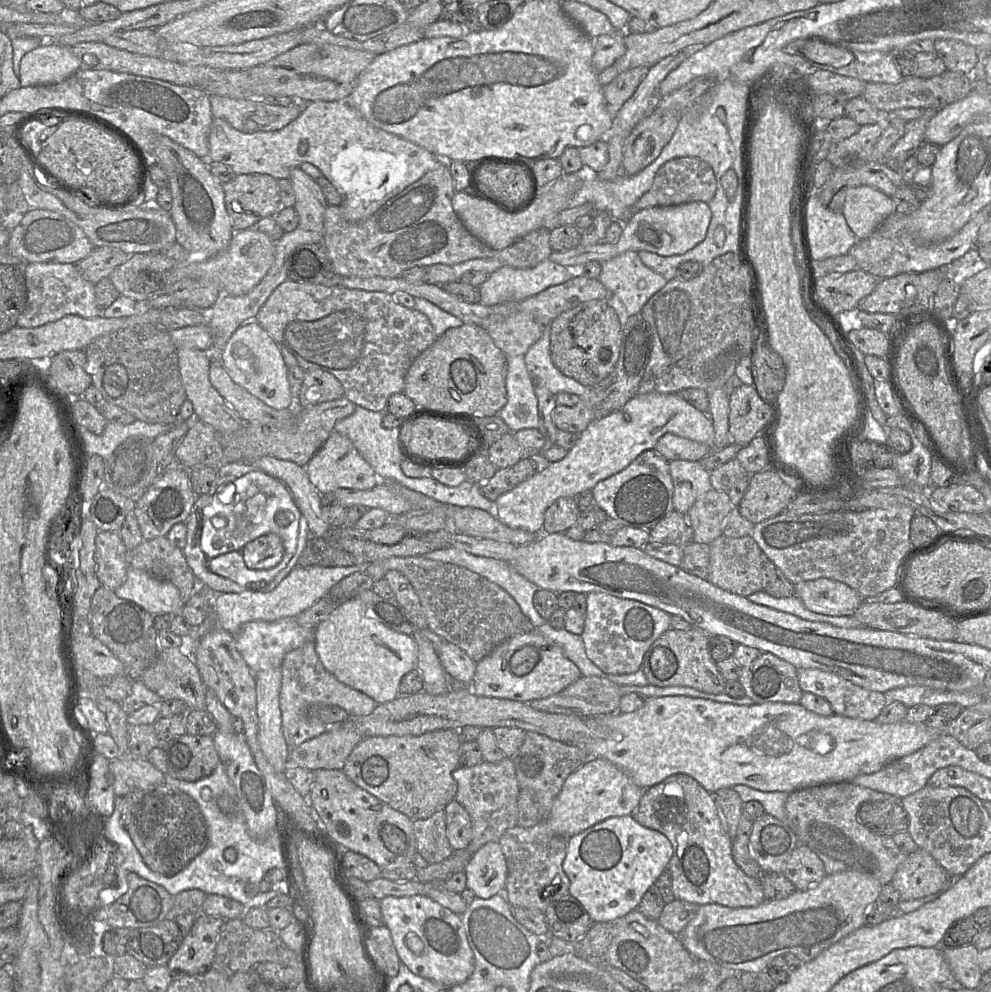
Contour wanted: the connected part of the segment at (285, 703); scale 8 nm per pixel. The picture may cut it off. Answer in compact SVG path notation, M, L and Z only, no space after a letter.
M309 641L286 654L281 665L281 671L280 709L282 733L289 750L322 734L328 728L327 725L321 722L308 719L307 707L309 705L322 703L337 706L345 710L350 718L371 714L378 705L371 697L347 686L329 673L315 651L314 641Z

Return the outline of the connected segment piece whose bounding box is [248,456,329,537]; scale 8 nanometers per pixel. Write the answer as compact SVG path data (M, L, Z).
M264 456L248 463L289 487L301 515L307 519L310 537L323 537L327 534L329 525L321 513L322 495L310 482L305 467L272 456Z

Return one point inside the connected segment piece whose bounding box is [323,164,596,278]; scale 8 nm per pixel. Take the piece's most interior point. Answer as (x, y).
(418, 227)

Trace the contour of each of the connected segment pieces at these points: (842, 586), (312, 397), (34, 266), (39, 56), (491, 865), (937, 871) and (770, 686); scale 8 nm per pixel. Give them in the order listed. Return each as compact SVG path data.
M827 578L794 585L794 595L808 610L830 616L853 615L864 600L845 583Z
M305 370L298 402L306 408L344 397L344 389L332 374L321 370Z
M28 263L24 264L27 303L16 326L35 328L55 322L67 315L95 318L102 314L95 301L95 285L85 280L75 264Z
M58 43L39 45L20 62L22 87L57 84L80 70L79 60L69 47Z
M489 842L475 852L464 868L467 889L476 897L491 898L503 891L507 880L507 864L498 842Z
M918 848L898 866L890 884L899 892L901 900L914 900L942 891L947 880L948 872L928 852Z
M761 652L750 665L741 667L738 681L755 704L799 704L804 693L799 685L798 669L768 652Z

